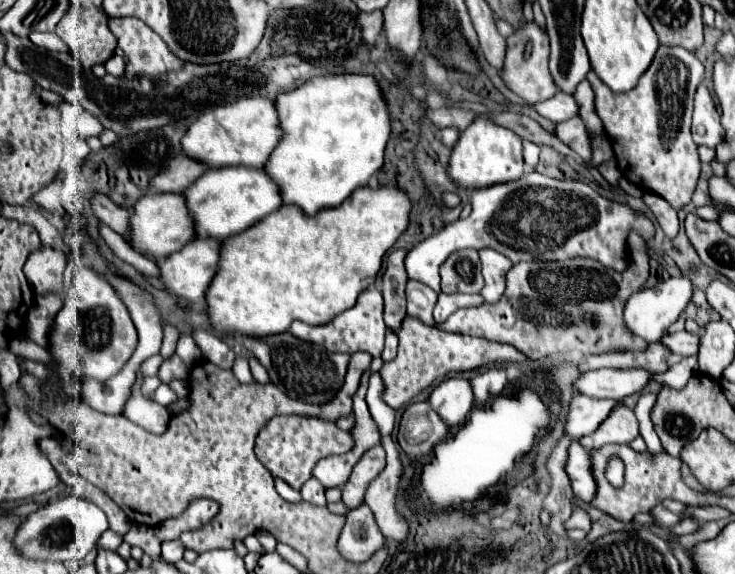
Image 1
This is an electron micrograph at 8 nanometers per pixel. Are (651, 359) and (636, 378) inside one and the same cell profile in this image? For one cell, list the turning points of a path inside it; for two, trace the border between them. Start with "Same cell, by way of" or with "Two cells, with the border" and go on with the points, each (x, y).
Two cells, with the border (580, 374), (586, 373), (590, 370), (597, 370), (600, 368), (644, 369), (652, 374)

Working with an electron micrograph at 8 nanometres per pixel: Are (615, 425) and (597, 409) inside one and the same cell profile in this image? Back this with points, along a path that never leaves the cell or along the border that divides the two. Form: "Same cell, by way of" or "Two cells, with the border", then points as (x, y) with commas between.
Two cells, with the border (586, 436), (594, 433), (599, 428), (599, 425), (603, 424), (603, 421), (610, 416), (610, 412), (615, 408), (615, 405), (618, 405), (618, 402)

